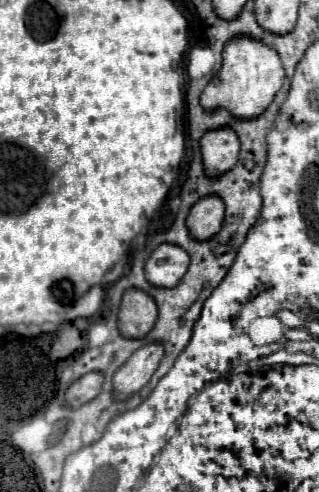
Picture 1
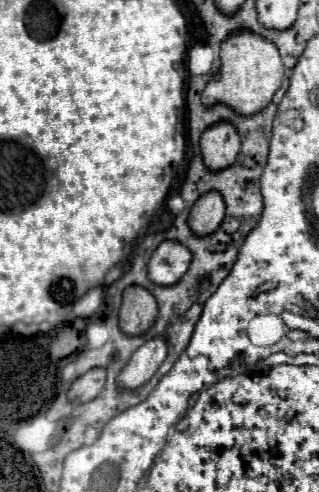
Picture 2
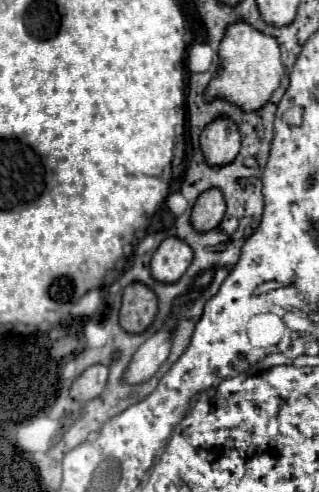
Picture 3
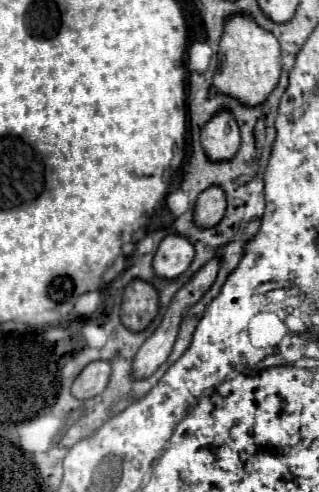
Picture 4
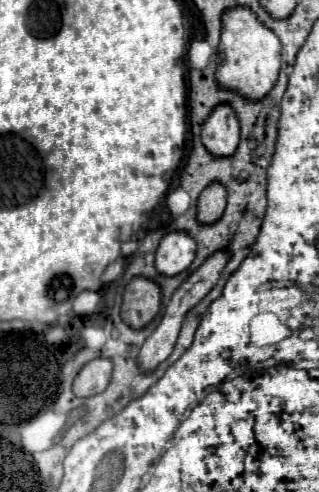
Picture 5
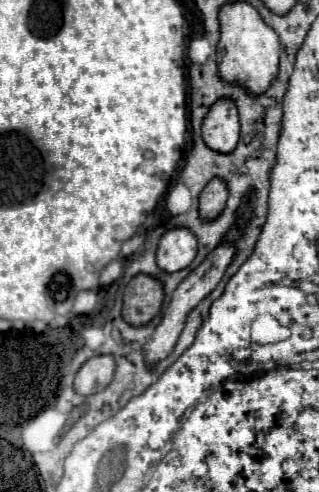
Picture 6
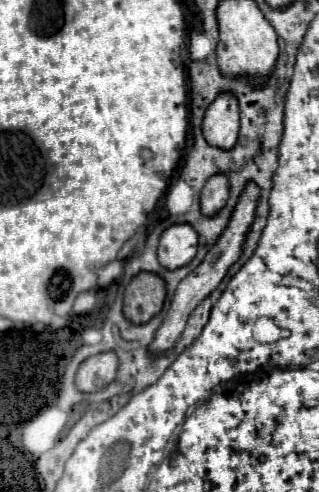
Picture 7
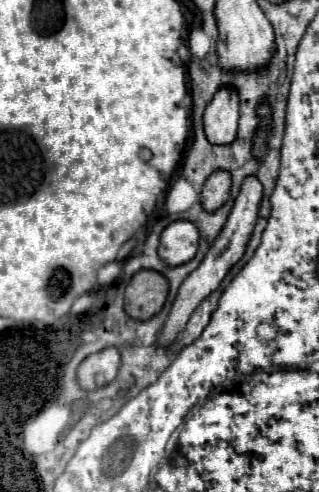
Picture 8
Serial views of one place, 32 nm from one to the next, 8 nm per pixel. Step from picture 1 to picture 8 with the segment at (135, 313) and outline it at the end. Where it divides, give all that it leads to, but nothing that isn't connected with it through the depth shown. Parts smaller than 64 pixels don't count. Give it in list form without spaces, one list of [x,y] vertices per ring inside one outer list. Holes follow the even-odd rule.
[[[140,270],[126,286],[124,310],[136,320],[148,320],[158,314],[168,298],[168,278],[156,270]]]

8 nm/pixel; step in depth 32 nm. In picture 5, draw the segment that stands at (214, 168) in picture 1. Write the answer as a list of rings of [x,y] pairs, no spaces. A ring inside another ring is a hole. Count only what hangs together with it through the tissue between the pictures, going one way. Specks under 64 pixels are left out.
[[[218,104],[202,124],[202,142],[214,156],[230,156],[240,142],[240,126],[230,104]]]

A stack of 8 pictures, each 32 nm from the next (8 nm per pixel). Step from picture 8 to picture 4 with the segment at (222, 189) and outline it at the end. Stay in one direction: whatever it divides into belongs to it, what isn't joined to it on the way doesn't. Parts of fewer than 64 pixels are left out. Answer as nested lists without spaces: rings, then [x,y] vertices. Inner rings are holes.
[[[210,186],[206,188],[198,200],[196,200],[196,210],[194,210],[194,220],[198,226],[210,228],[216,226],[226,210],[226,194],[220,186]]]

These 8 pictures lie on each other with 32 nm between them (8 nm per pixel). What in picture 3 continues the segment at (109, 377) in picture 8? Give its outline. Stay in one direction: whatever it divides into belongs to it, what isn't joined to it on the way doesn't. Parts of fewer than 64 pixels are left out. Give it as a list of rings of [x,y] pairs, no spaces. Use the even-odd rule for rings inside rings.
[[[92,364],[90,368],[86,368],[72,384],[70,388],[70,396],[78,402],[86,402],[96,398],[104,386],[108,382],[108,366],[104,364]]]

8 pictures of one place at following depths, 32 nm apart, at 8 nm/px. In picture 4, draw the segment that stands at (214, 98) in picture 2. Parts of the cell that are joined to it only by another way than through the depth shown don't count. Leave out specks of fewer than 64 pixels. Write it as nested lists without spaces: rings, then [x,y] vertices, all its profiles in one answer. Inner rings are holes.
[[[236,12],[226,18],[224,34],[218,48],[218,60],[220,66],[214,74],[212,88],[216,88],[216,92],[230,94],[250,106],[256,106],[268,98],[268,94],[278,84],[282,70],[278,38],[272,32],[260,28],[246,12]]]

